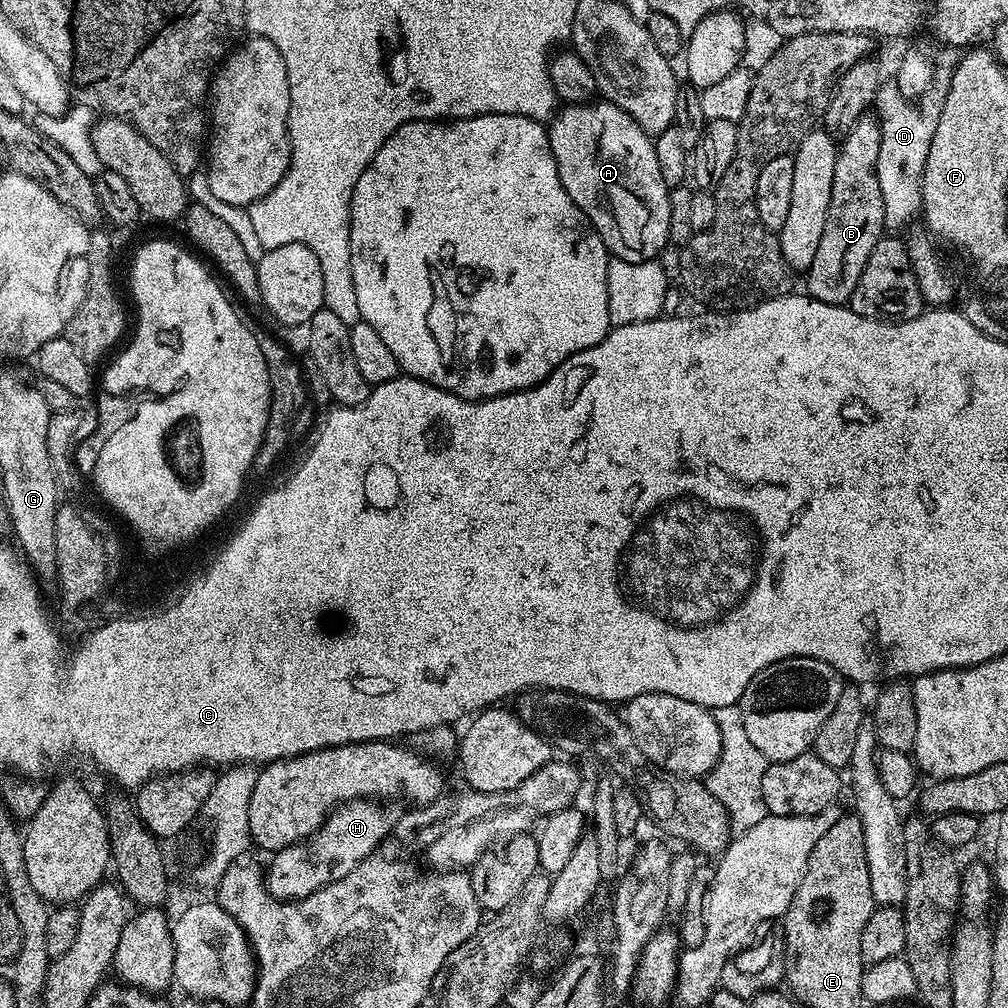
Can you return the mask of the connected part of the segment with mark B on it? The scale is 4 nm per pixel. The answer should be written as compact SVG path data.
M865 114L858 118L858 122L854 122L852 129L843 136L839 141L836 149L836 161L834 162L834 187L830 190L830 210L826 214L826 230L822 230L822 239L818 245L818 251L814 253L814 262L809 266L806 273L808 279L807 295L818 302L826 302L827 304L842 304L847 305L851 301L854 294L854 286L858 286L858 278L862 278L862 270L866 266L866 262L870 258L870 254L874 250L874 246L885 235L884 227L884 203L882 202L882 186L878 186L878 174L876 167L878 166L878 146L882 146L882 134L880 133L880 121L875 115Z

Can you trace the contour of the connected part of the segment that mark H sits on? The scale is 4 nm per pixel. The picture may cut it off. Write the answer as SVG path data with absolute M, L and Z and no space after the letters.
M372 798L350 800L333 808L321 828L307 840L271 853L269 860L272 861L266 867L268 893L275 900L301 900L330 882L338 882L338 878L346 878L346 874L350 874L358 862L373 855L379 849L376 847L391 837L398 812L383 808L380 804L383 803Z

